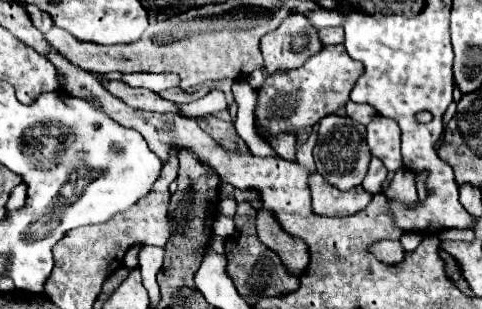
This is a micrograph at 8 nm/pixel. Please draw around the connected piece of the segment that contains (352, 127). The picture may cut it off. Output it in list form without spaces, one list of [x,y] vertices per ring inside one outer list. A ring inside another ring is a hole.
[[[327,114],[319,120],[319,132],[317,132],[317,144],[315,144],[315,162],[317,172],[339,190],[349,190],[363,182],[367,174],[367,166],[371,160],[371,152],[365,138],[365,126],[357,120],[349,118],[347,114]]]

